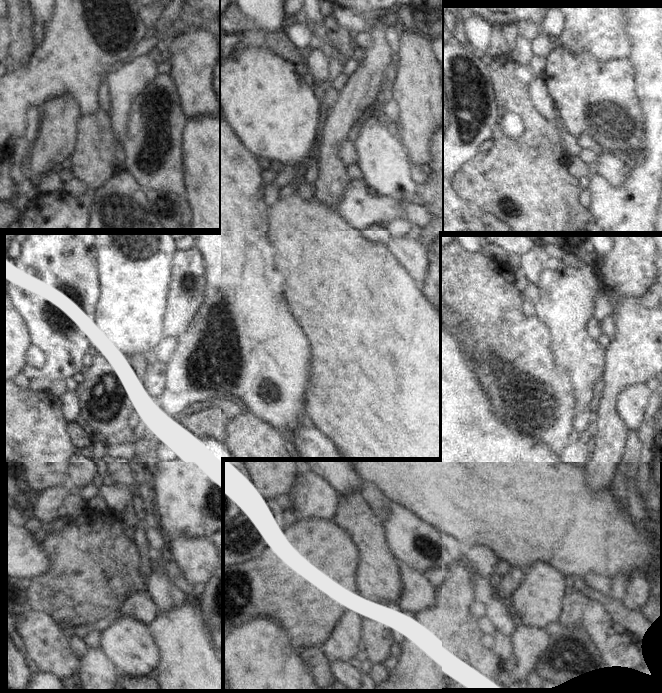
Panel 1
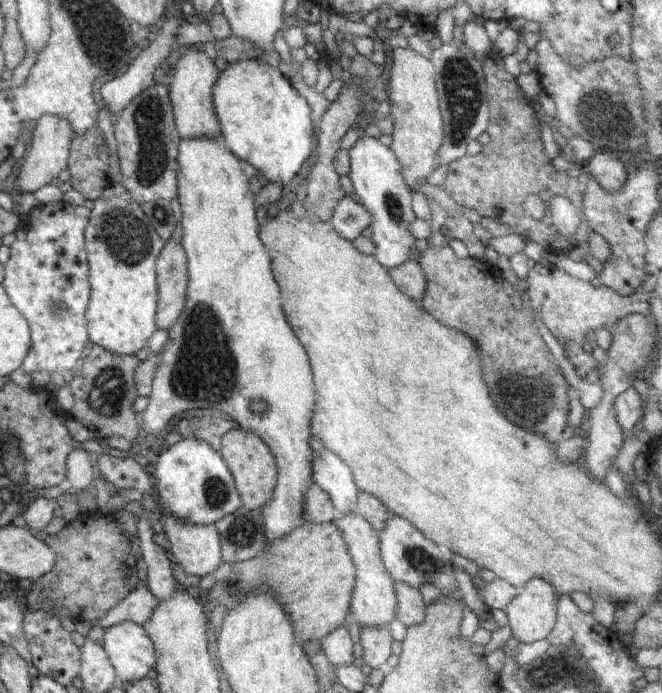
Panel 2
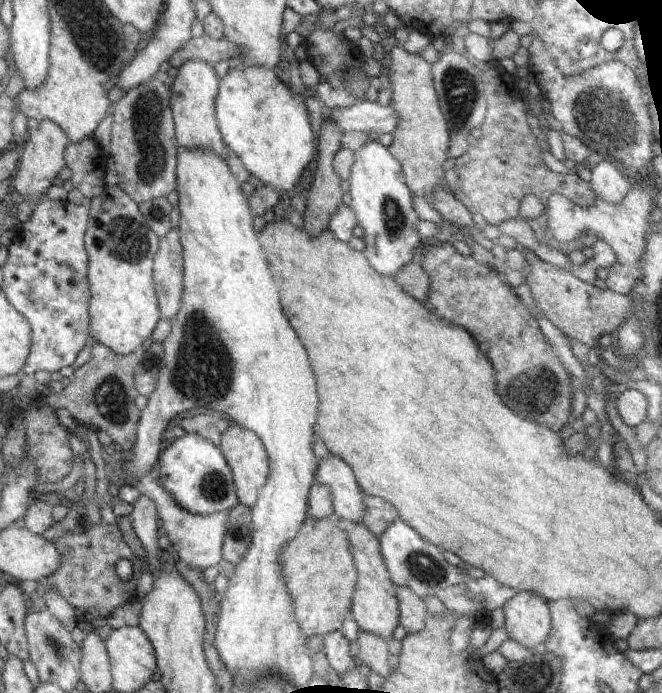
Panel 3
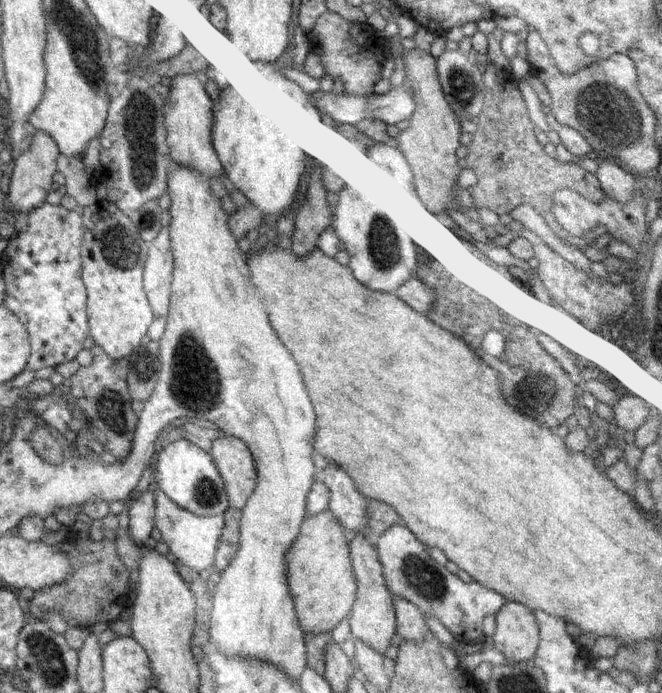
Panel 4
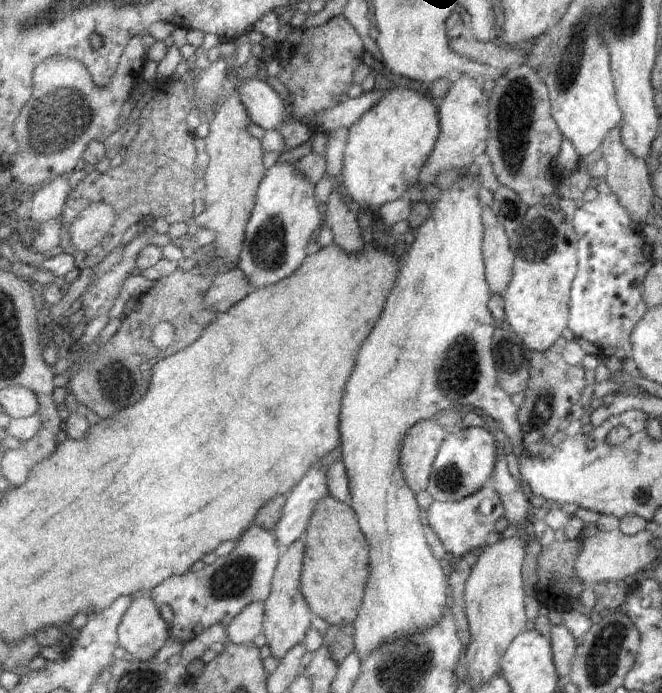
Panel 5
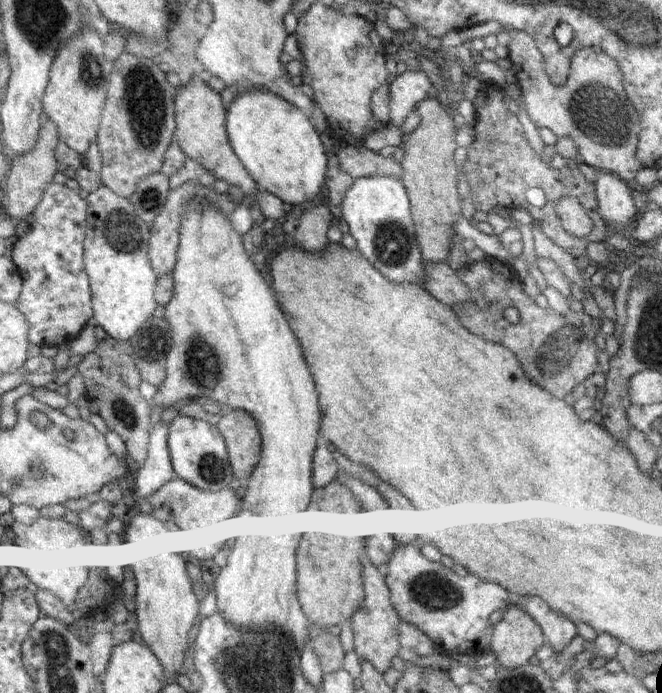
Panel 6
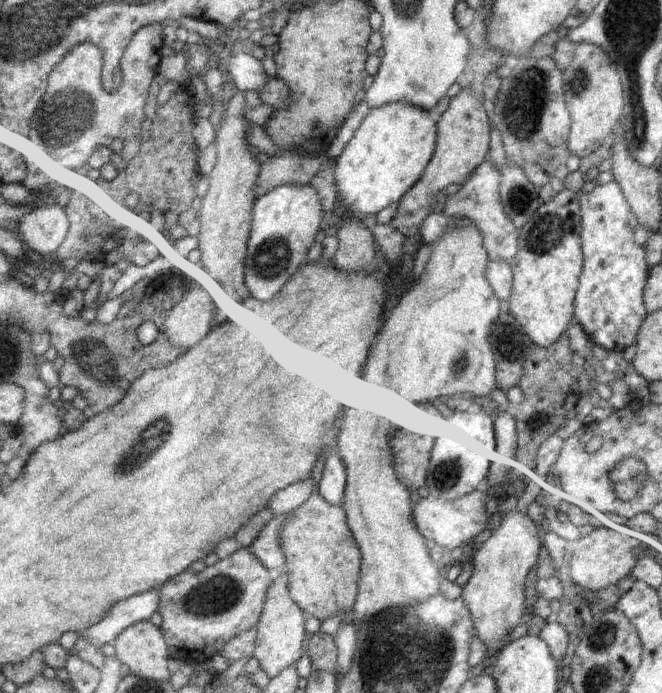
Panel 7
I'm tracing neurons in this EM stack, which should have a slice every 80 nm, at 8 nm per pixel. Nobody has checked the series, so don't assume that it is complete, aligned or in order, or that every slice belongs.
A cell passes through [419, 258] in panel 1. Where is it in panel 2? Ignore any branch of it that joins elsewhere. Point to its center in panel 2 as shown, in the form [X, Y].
[410, 277]

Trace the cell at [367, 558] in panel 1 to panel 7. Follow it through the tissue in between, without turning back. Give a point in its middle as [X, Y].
[280, 629]

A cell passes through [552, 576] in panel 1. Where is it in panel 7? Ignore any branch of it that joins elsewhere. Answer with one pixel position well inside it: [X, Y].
[141, 648]

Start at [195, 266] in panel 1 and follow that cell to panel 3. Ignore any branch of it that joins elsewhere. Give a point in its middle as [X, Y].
[169, 265]

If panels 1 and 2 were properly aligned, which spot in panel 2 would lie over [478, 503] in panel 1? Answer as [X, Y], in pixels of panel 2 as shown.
[477, 512]

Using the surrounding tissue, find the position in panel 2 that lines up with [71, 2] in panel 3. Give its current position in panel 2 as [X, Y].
[71, 2]

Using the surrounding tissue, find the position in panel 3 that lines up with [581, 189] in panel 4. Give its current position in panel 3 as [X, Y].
[574, 197]

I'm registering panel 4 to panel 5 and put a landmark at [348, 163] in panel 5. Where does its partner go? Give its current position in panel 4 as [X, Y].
[303, 176]

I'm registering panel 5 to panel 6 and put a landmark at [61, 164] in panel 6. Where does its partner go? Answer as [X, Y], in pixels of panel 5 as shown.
[600, 173]

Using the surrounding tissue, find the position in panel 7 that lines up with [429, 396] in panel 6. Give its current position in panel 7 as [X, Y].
[223, 422]

